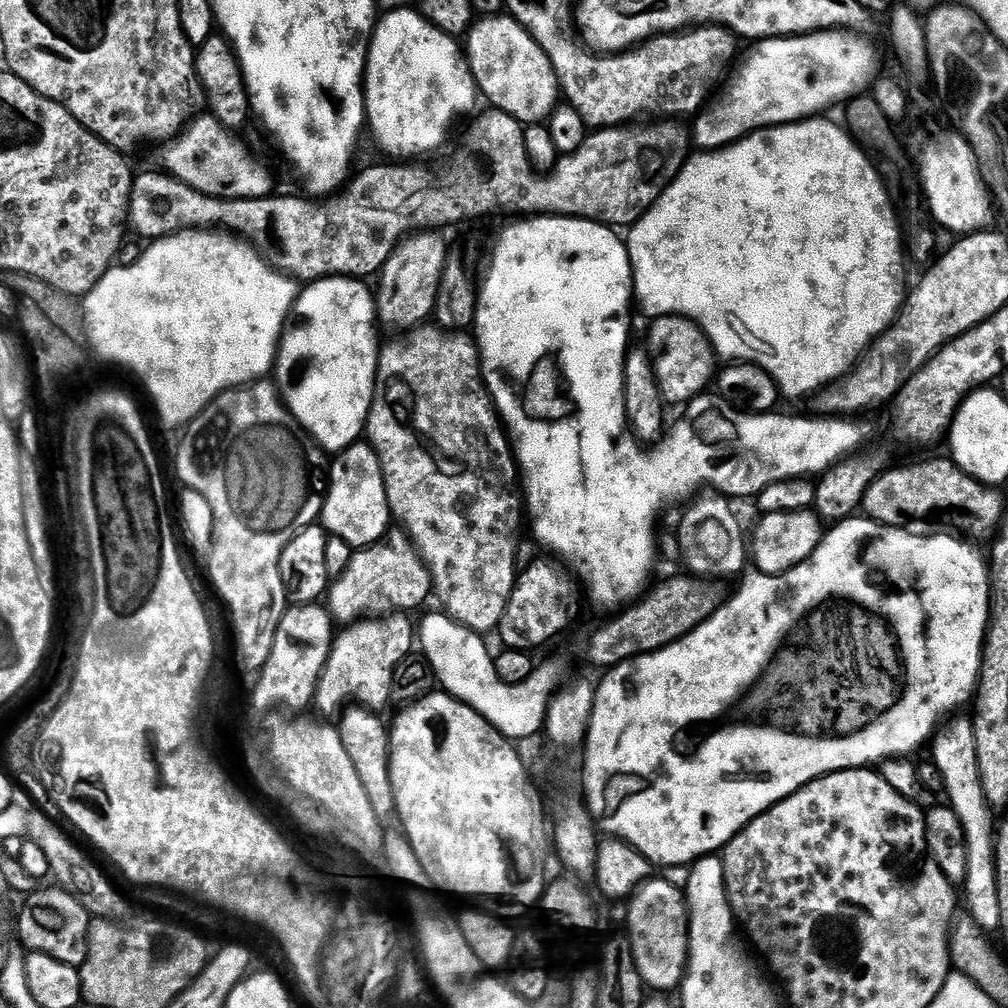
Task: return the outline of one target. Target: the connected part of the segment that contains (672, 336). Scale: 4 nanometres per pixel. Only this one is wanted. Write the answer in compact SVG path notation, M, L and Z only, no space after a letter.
M658 316L651 324L646 344L656 365L656 377L665 401L669 405L684 406L707 393L718 375L718 357L708 335L685 316Z

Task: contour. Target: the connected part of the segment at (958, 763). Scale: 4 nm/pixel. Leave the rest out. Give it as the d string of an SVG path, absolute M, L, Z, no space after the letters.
M971 719L956 720L931 737L931 760L942 770L943 795L947 803L958 814L966 838L966 878L962 882L962 896L968 899L967 911L972 919L992 934L999 929L998 886L996 885L996 842L991 809L984 798L982 778L978 770L978 750L974 746L974 730Z

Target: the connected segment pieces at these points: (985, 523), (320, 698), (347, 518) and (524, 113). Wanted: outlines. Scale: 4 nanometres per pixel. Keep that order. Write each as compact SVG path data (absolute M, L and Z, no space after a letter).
M951 458L891 468L881 472L868 487L862 505L863 515L885 528L905 527L908 521L904 520L924 520L931 512L961 512L980 528L995 529L1005 519L1004 500L996 493L999 491L967 476Z
M385 614L349 623L345 632L335 637L328 665L316 683L315 707L339 713L349 702L359 702L373 710L390 704L395 670L414 652L414 624L407 618L404 614Z
M357 442L339 453L330 464L330 479L326 484L324 509L320 512L323 527L352 545L353 549L369 548L389 535L388 520L393 519L386 496L386 482L380 459L371 444Z
M507 14L477 19L466 37L466 43L466 59L479 95L483 99L485 96L495 111L513 116L525 126L544 124L556 111L562 93L554 66L536 39L519 22Z

